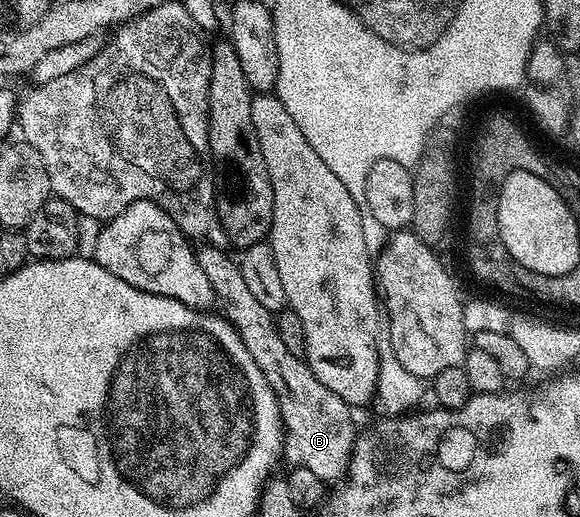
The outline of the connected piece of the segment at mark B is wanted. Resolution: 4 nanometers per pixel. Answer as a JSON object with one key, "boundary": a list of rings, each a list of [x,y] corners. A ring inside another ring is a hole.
{"boundary":[[[262,306],[261,310],[227,310],[223,315],[239,338],[243,338],[243,346],[247,346],[251,358],[255,358],[255,366],[263,370],[263,378],[267,378],[275,394],[283,429],[284,459],[289,459],[290,465],[313,471],[326,482],[340,481],[349,471],[353,441],[359,435],[359,428],[353,425],[354,409],[343,402],[339,394],[331,394],[331,390],[315,378],[302,357],[287,350],[283,338],[279,338],[274,313],[266,307]]]}

